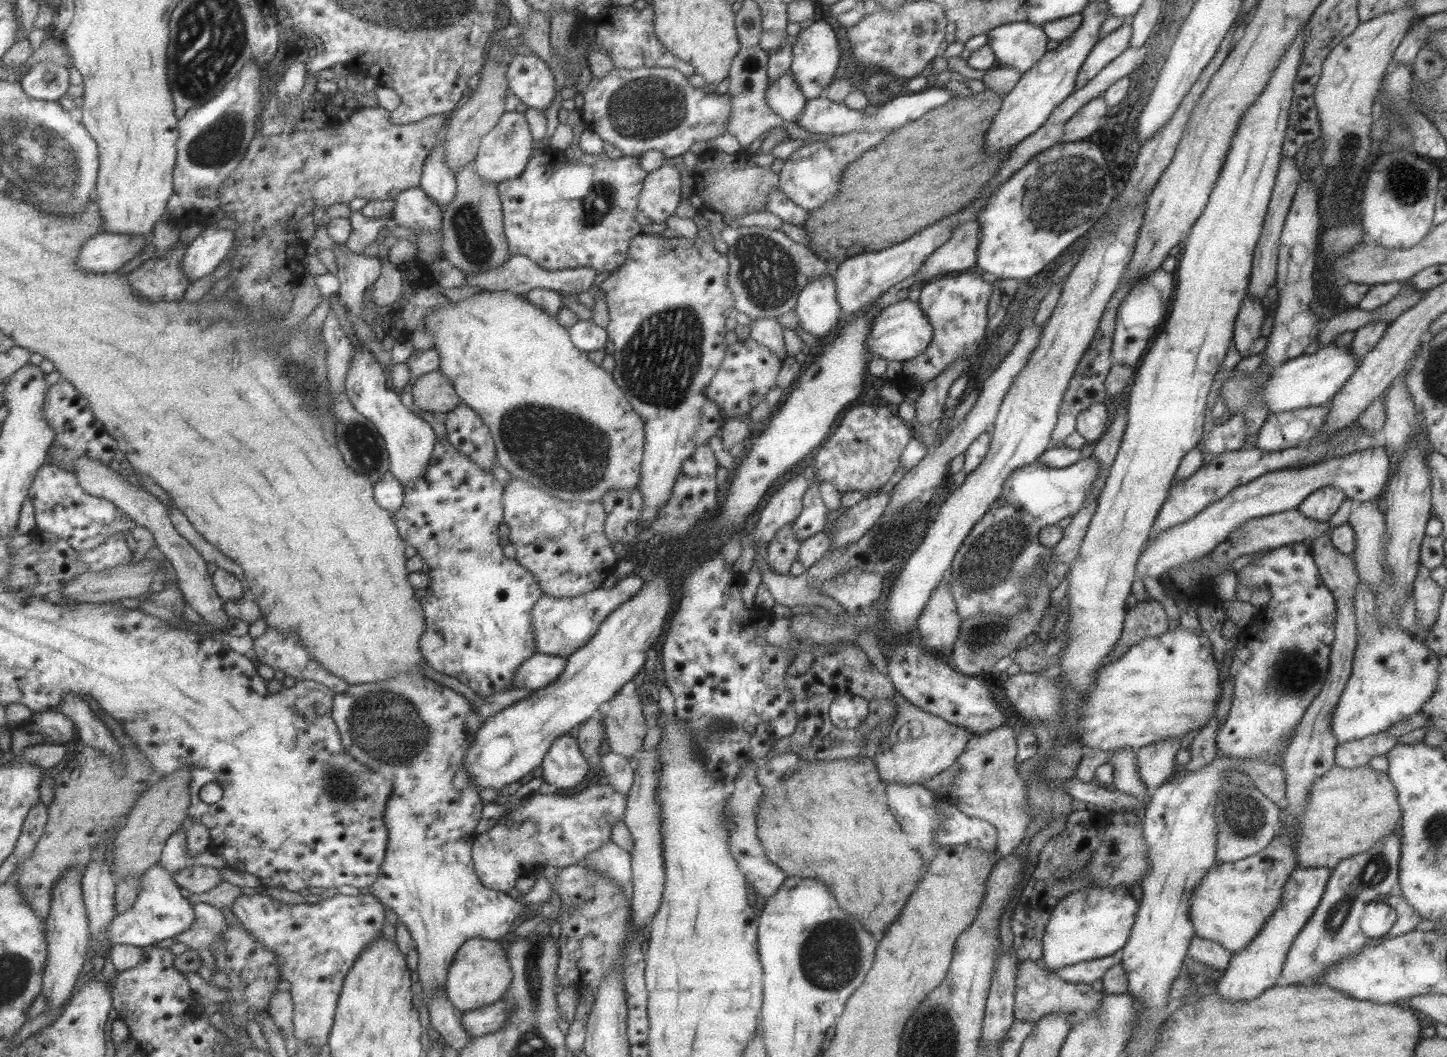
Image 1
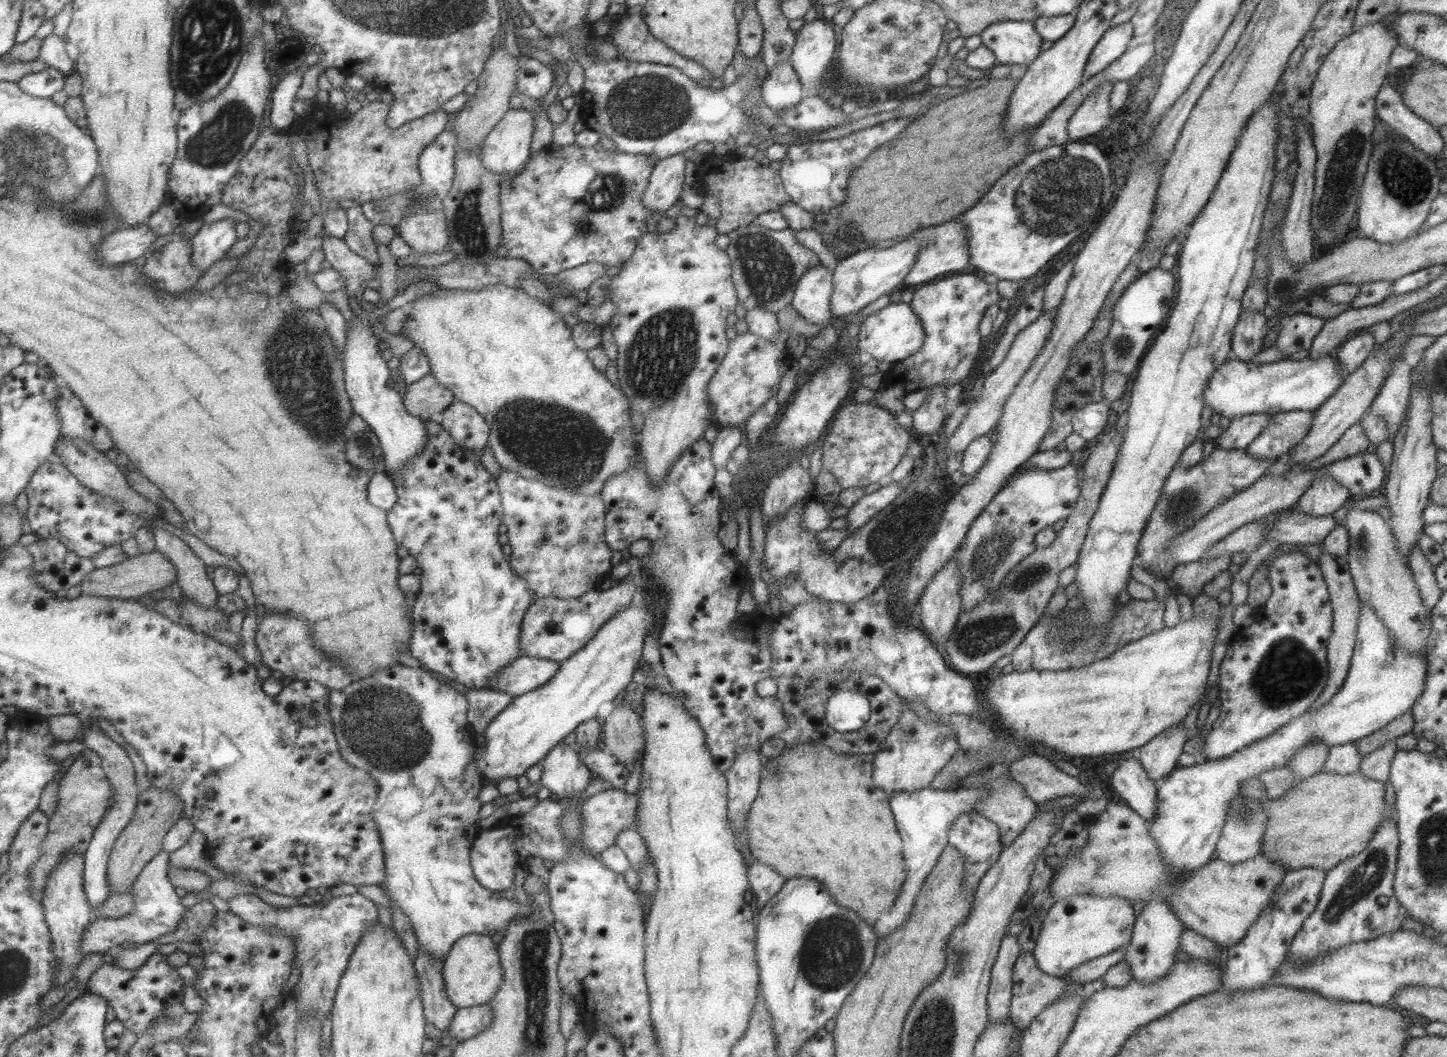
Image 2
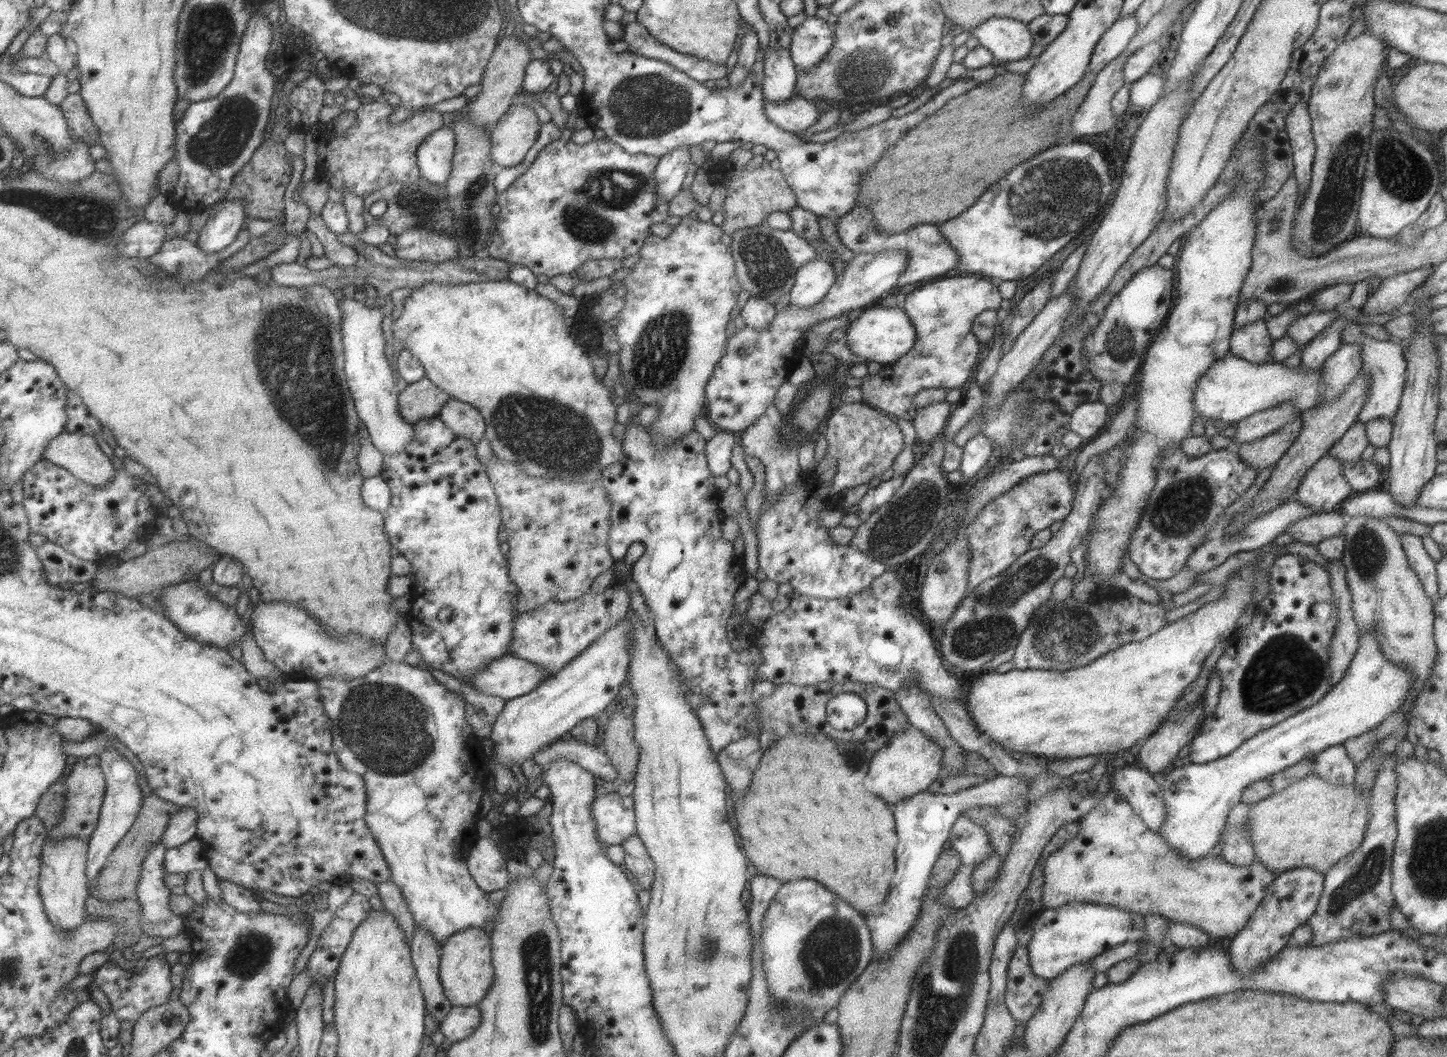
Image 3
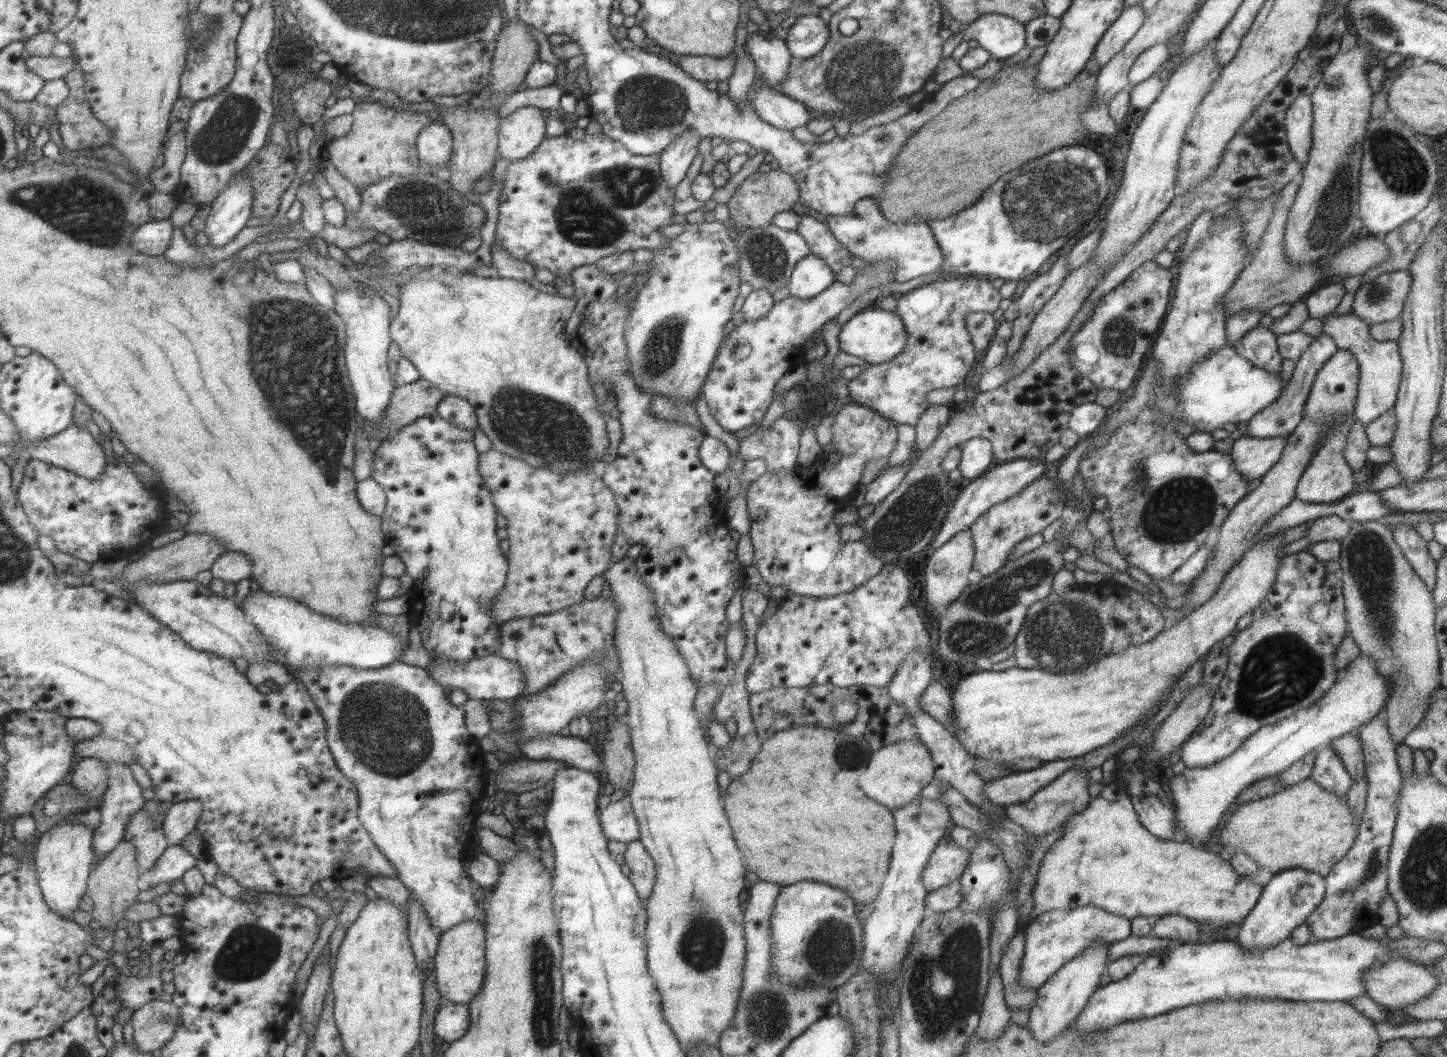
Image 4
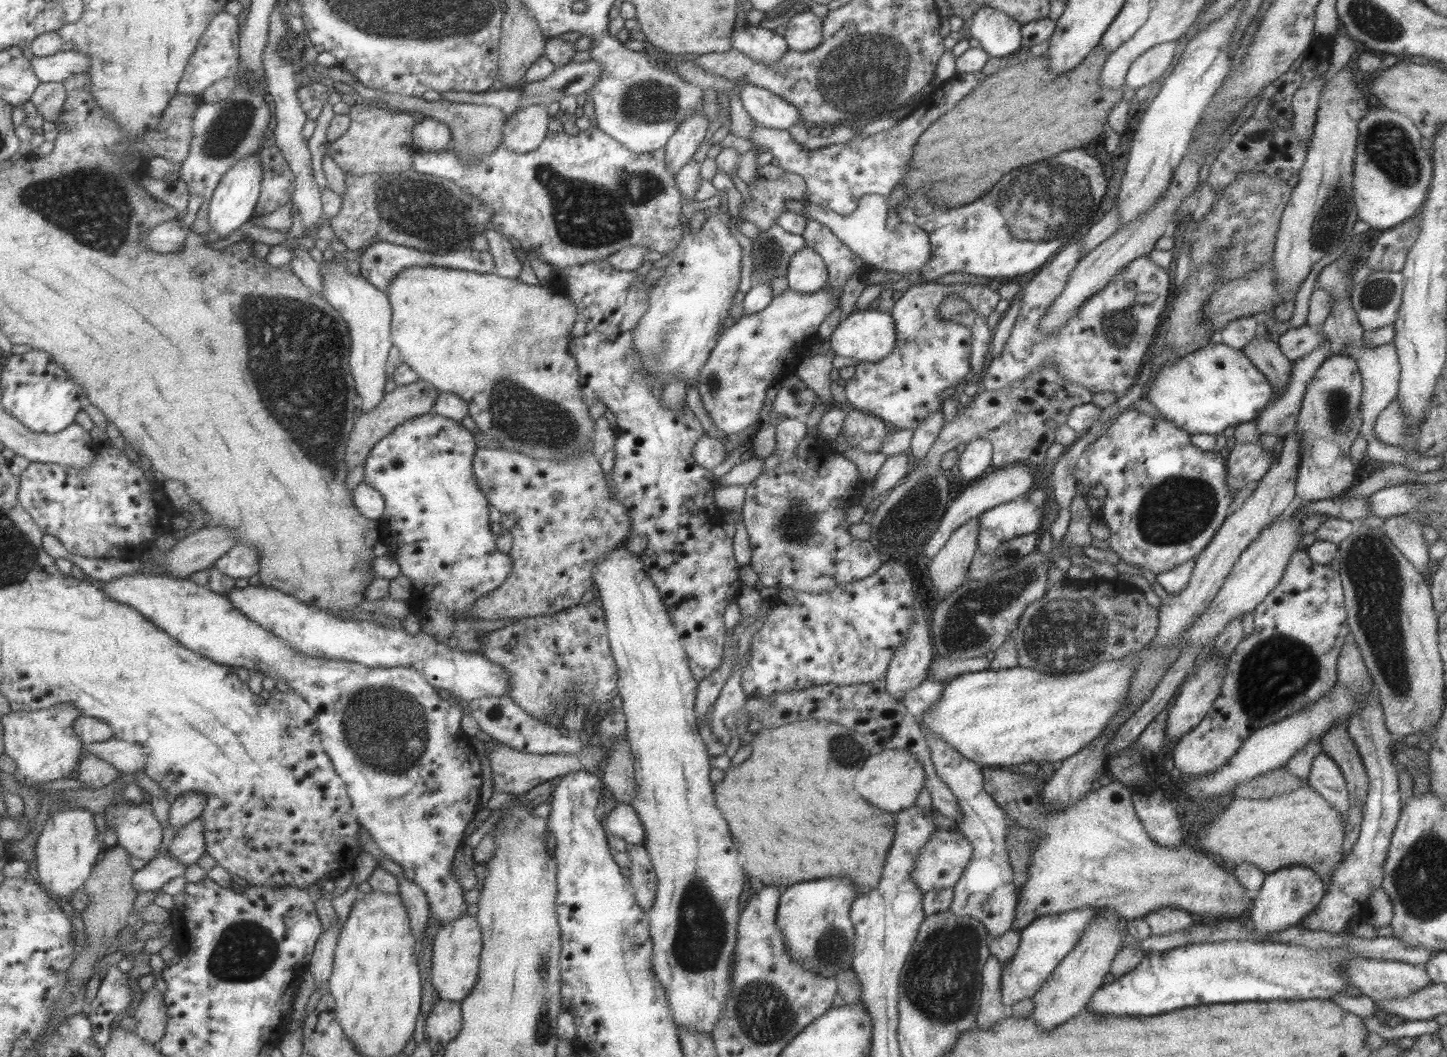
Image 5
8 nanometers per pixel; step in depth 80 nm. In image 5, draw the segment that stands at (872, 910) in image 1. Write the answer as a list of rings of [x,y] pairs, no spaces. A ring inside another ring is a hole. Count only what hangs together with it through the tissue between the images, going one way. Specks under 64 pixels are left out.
[[[817,719],[788,722],[781,726],[769,727],[765,730],[761,729],[752,736],[749,758],[743,760],[741,764],[737,764],[734,761],[731,764],[731,768],[727,767],[722,770],[723,778],[721,778],[721,781],[712,784],[715,806],[721,811],[722,817],[728,825],[737,853],[743,856],[743,860],[740,860],[740,862],[744,873],[749,875],[749,877],[756,878],[763,885],[778,888],[786,888],[796,882],[823,878],[823,876],[837,876],[837,874],[839,876],[849,876],[849,880],[855,883],[856,896],[867,896],[868,892],[877,886],[877,883],[881,880],[885,858],[887,858],[889,848],[894,840],[896,822],[893,813],[879,810],[876,806],[869,804],[861,796],[857,796],[857,792],[851,786],[857,771],[870,755],[865,737],[856,733],[853,729],[845,728],[840,724]]]

